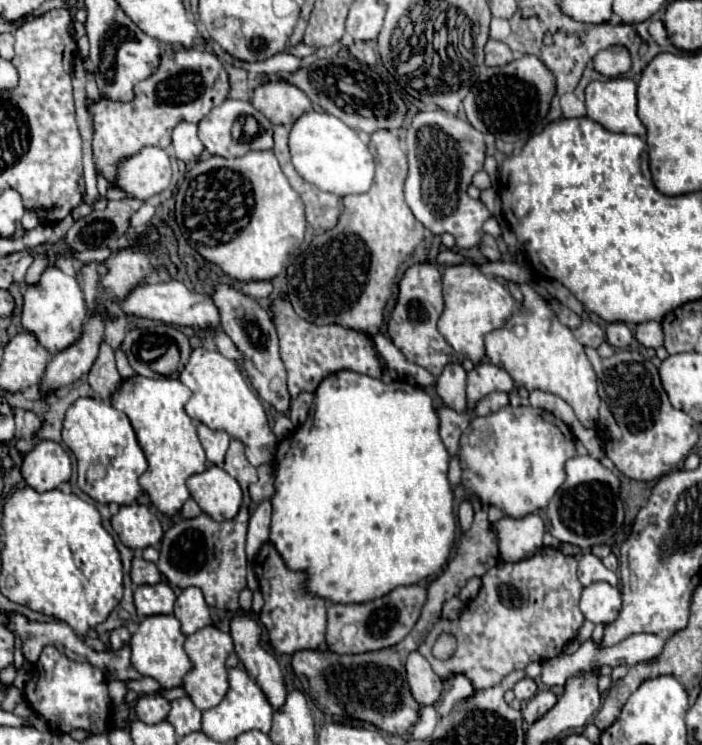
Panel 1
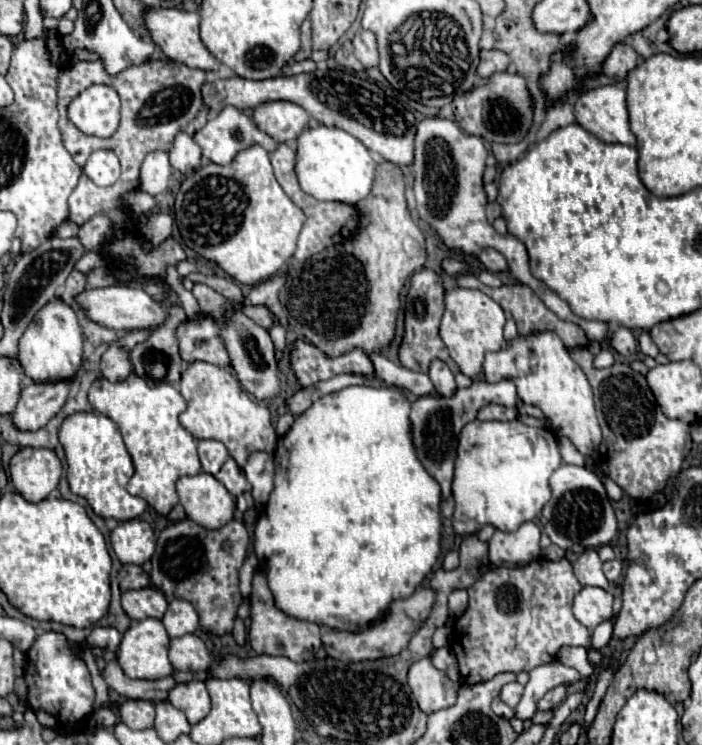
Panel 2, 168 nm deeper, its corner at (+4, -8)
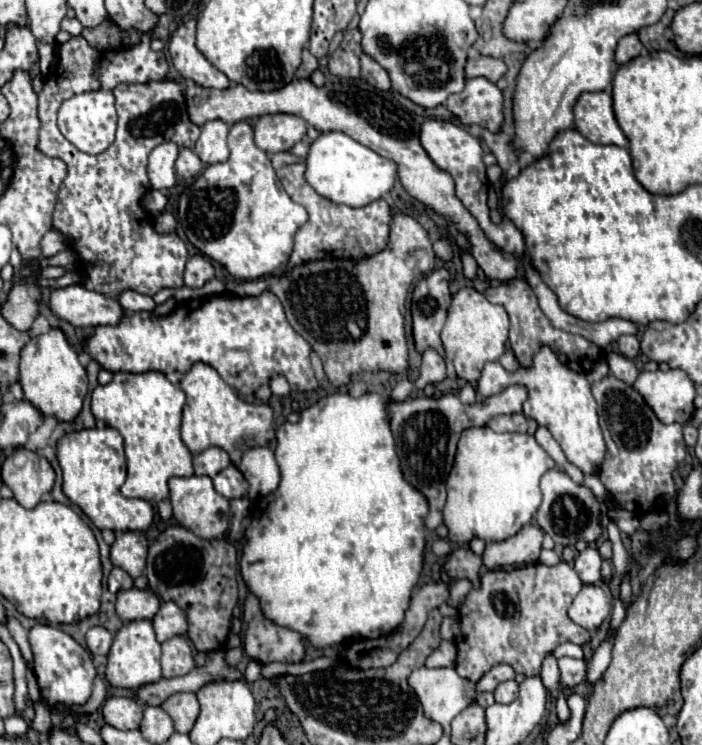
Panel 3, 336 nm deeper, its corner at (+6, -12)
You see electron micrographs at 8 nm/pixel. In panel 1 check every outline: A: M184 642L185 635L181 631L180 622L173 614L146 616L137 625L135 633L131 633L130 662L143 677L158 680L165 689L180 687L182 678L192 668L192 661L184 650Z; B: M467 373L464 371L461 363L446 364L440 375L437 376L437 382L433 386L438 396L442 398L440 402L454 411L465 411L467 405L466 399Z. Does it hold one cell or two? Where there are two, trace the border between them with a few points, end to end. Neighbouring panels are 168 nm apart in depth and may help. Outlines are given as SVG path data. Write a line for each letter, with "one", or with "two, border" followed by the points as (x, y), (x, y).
A: one
B: one

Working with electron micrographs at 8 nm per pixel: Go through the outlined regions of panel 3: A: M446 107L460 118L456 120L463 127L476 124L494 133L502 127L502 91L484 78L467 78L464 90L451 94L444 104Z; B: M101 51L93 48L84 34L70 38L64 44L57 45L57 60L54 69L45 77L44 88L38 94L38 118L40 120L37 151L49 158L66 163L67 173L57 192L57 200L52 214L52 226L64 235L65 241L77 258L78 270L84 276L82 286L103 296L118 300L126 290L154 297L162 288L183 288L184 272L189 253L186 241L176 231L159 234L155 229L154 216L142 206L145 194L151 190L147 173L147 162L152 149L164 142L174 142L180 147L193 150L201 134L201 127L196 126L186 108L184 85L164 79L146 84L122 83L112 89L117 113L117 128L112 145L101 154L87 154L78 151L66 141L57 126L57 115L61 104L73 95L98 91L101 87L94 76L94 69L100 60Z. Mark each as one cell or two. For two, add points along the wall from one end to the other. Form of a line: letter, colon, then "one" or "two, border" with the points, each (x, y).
A: one
B: one

